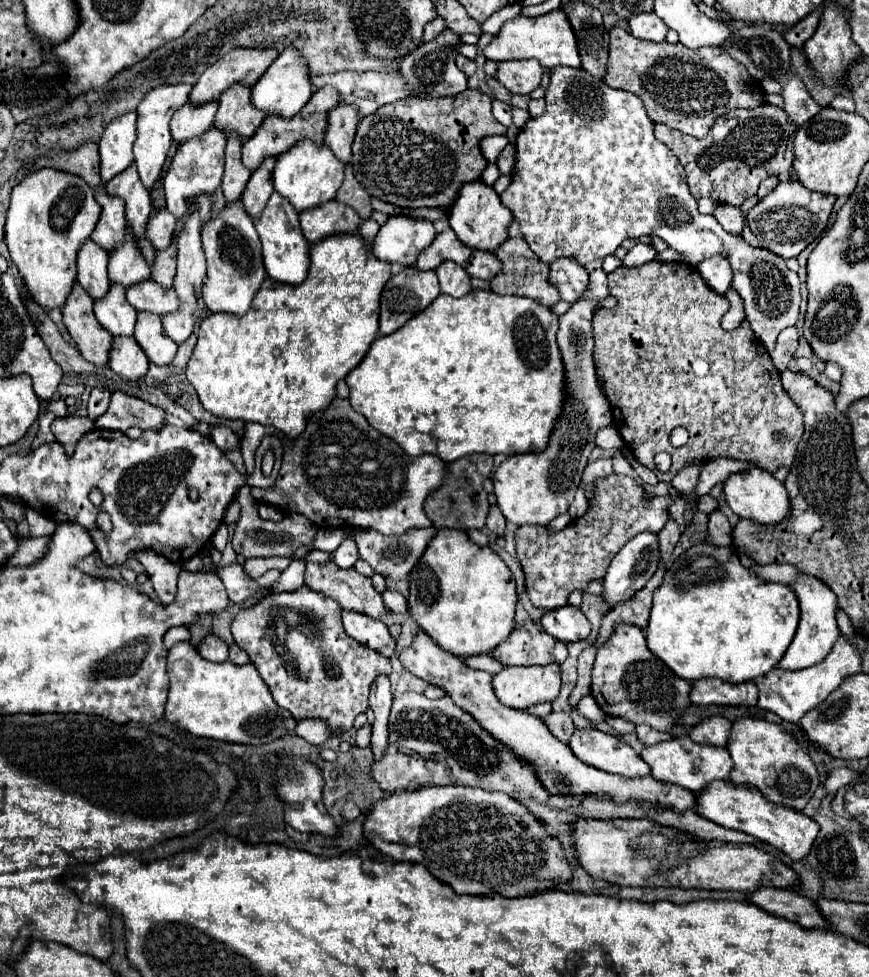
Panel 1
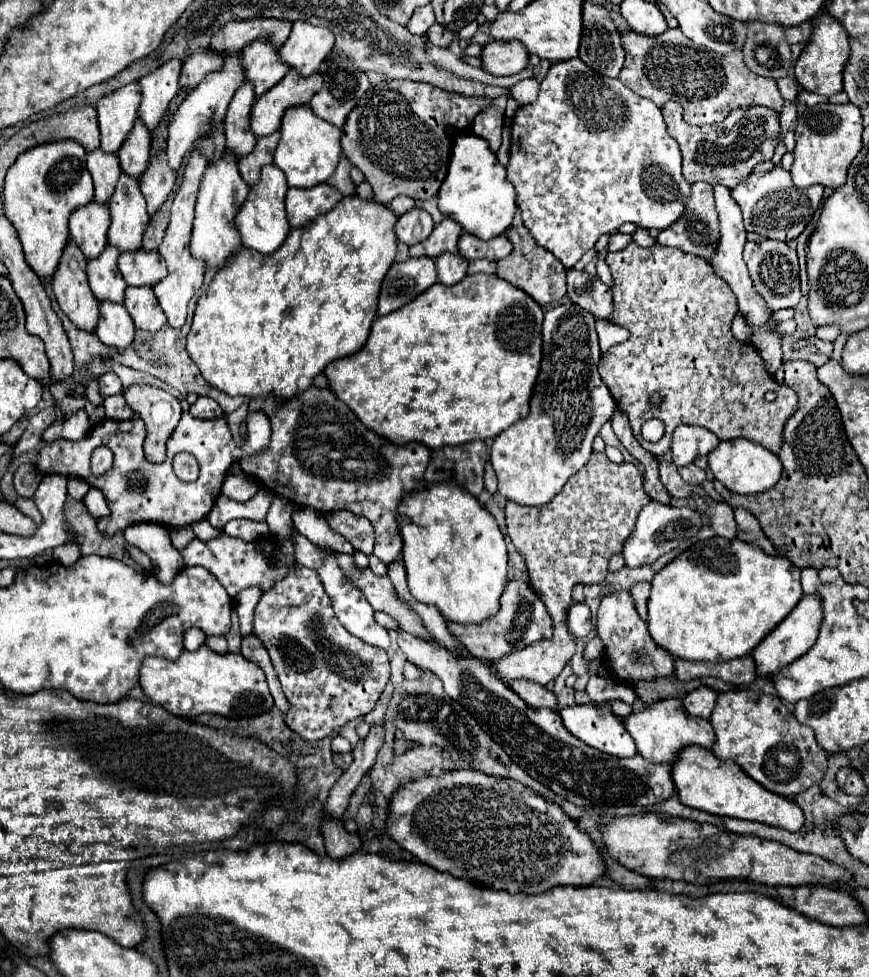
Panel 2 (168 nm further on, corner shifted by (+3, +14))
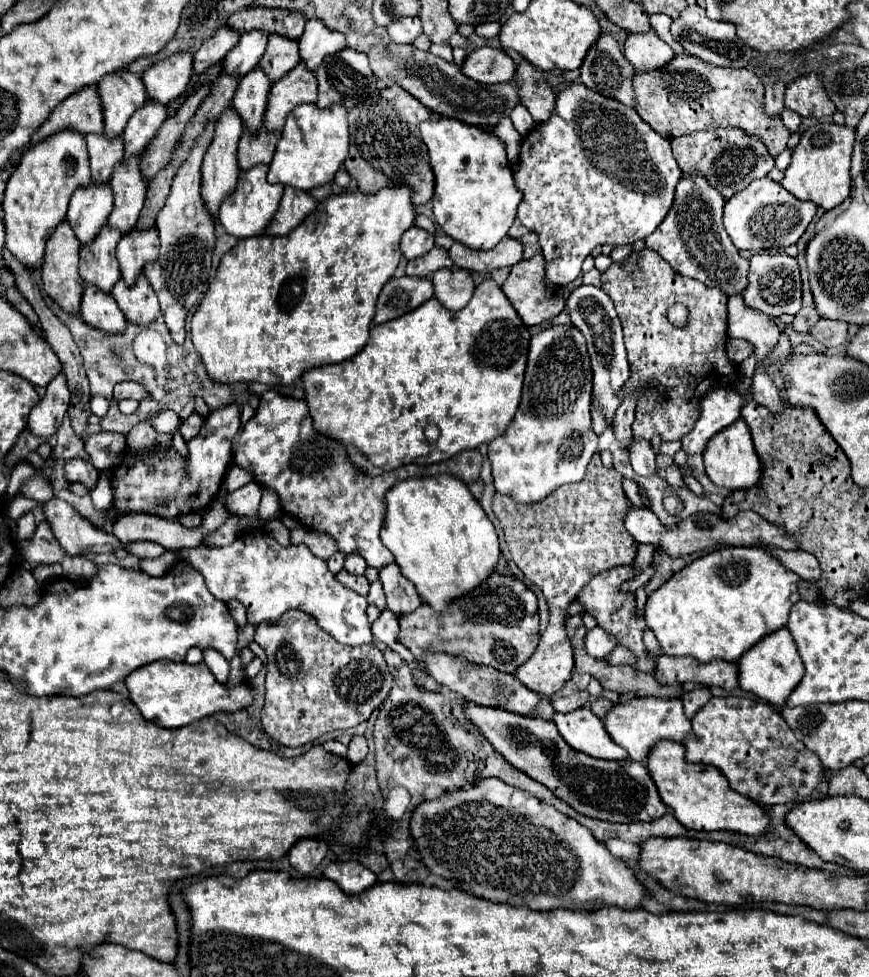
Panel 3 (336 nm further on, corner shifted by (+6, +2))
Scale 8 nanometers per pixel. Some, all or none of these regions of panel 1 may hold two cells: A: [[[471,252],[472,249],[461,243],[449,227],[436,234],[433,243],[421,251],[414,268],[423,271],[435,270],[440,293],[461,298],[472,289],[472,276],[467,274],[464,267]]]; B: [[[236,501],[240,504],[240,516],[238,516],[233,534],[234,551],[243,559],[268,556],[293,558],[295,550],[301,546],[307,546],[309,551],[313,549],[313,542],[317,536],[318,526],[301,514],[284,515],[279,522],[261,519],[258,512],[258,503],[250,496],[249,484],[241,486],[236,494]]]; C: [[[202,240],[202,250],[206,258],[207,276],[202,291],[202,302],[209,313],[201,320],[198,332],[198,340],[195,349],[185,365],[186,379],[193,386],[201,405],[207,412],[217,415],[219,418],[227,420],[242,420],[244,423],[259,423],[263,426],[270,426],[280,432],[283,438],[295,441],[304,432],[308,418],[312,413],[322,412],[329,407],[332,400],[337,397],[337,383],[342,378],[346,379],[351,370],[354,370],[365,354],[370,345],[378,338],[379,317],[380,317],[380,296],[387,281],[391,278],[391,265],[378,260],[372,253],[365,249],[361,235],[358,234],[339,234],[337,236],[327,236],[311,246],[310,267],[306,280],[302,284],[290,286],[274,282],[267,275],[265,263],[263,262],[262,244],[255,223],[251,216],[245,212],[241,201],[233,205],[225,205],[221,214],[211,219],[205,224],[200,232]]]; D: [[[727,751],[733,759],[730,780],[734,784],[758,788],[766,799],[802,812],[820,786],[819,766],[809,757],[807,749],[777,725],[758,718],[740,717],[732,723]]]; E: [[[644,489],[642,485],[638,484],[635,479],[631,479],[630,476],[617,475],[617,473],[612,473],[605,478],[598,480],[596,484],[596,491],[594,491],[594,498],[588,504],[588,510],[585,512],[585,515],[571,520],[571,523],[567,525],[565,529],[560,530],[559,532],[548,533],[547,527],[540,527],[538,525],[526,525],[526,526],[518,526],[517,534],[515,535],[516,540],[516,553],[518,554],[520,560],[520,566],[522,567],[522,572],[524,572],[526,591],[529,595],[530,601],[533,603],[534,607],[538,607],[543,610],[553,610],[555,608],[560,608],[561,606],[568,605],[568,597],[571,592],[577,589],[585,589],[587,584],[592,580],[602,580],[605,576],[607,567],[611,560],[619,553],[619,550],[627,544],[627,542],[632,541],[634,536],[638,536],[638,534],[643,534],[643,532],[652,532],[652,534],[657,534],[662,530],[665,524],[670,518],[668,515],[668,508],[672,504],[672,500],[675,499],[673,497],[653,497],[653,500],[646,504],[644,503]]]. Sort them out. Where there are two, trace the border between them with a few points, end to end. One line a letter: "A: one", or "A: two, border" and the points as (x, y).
A: two, border (463, 266), (449, 259), (443, 261), (435, 270)
B: one
C: two, border (267, 276), (262, 281), (250, 306), (243, 315), (232, 315), (225, 312), (209, 313)
D: one
E: one

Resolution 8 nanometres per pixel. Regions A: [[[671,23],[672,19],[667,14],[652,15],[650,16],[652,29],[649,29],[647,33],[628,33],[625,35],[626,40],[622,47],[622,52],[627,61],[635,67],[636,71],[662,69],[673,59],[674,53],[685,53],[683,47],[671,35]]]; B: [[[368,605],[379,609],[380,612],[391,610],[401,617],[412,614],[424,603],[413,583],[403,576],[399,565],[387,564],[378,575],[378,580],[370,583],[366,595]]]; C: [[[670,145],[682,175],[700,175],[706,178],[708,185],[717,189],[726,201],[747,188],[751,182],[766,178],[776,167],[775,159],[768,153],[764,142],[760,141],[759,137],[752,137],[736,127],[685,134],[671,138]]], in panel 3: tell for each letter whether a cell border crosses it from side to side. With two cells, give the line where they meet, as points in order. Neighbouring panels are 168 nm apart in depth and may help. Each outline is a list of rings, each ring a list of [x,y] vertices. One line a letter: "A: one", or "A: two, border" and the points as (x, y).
A: two, border (652, 28), (663, 40), (674, 52)
B: two, border (378, 578), (384, 591), (388, 608)
C: one

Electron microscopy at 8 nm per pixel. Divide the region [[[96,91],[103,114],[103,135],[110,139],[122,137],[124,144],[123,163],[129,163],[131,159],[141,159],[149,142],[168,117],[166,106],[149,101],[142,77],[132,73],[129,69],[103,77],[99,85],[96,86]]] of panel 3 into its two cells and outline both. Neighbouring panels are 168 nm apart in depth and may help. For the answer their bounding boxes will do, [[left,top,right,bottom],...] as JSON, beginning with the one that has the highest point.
[[96,69,148,139],[122,100,168,163]]

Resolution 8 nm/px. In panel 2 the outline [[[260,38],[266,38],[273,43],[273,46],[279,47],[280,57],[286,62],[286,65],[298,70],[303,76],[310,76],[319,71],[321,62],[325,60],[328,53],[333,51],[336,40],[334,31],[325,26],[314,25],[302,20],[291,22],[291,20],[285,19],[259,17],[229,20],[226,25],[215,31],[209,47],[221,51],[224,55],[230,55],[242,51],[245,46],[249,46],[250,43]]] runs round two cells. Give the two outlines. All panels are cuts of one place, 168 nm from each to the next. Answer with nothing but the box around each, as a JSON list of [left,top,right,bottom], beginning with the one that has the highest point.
[[209,17,292,55],[279,20,335,76]]

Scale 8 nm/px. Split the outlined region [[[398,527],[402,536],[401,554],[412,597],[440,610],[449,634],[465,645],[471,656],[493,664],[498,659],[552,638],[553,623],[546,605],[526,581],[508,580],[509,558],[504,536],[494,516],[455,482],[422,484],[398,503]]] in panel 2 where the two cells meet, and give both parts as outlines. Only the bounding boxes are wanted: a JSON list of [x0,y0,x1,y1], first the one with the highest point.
[[397,481,508,624],[446,578,552,664]]

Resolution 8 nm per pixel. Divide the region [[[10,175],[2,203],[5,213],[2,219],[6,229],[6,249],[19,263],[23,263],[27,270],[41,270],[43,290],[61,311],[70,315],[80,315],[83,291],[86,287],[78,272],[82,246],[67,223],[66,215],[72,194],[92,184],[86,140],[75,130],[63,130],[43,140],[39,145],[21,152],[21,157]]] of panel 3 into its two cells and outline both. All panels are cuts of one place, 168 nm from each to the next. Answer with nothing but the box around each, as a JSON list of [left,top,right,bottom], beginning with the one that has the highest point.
[[2,130,92,270],[40,221,86,315]]

